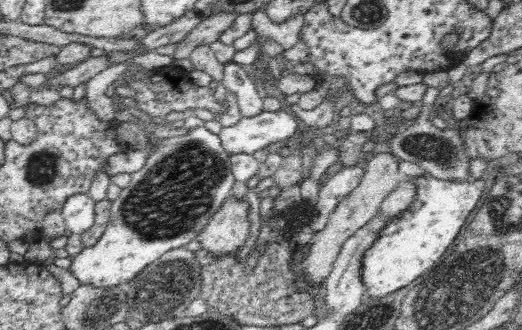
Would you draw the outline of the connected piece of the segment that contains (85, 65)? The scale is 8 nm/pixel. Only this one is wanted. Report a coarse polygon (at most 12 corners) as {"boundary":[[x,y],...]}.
{"boundary":[[106,53],[90,56],[46,85],[74,88],[110,66]]}

